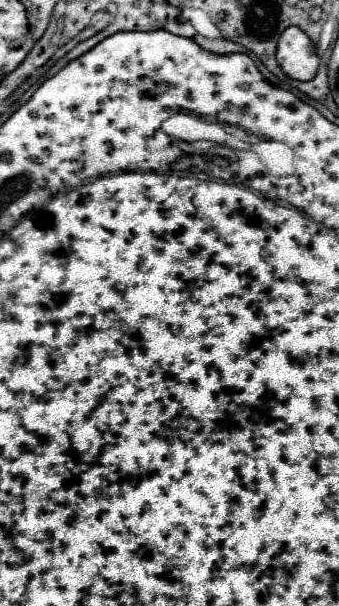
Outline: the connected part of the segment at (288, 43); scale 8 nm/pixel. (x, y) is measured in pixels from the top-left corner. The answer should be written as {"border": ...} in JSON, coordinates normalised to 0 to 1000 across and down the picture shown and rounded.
{"border":[[[850,45],[826,58],[814,101],[832,111],[832,117],[855,130],[873,130],[873,134],[926,130],[926,124],[938,117],[938,107],[944,107],[944,97],[932,91],[926,71],[879,45]]]}

